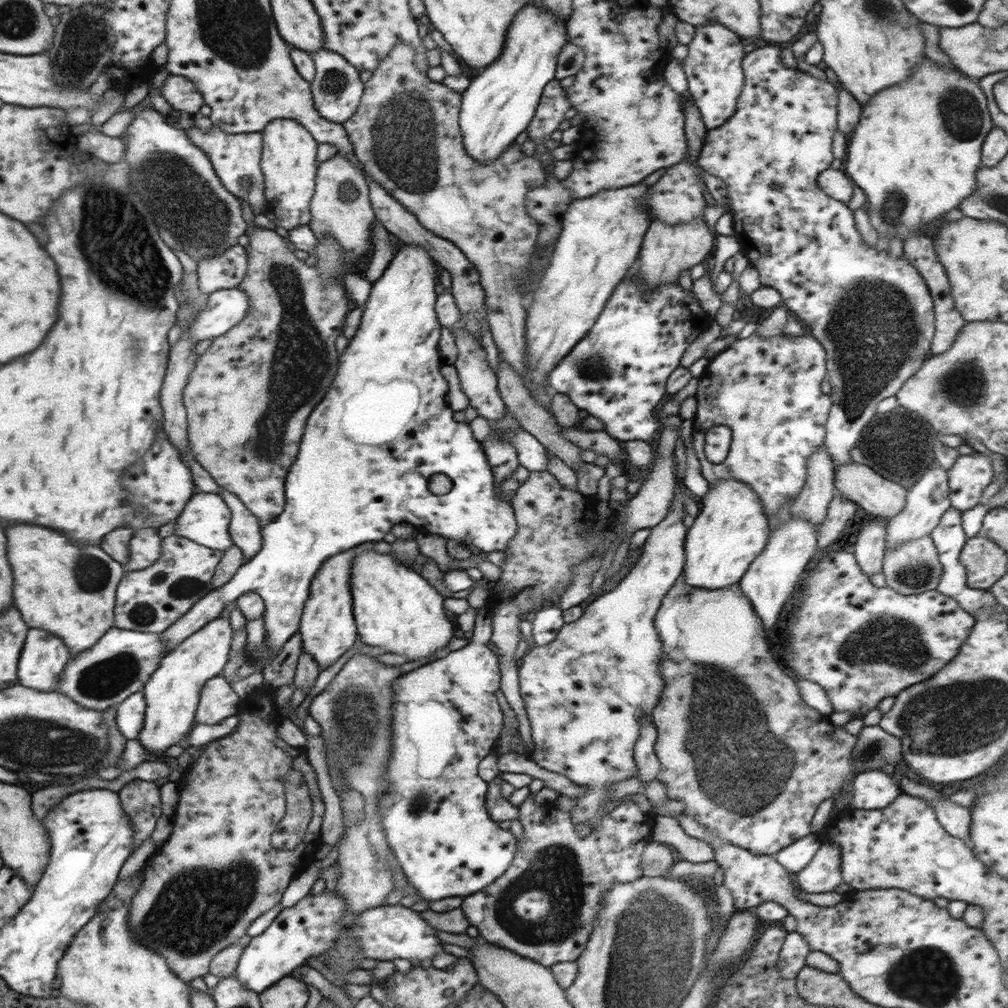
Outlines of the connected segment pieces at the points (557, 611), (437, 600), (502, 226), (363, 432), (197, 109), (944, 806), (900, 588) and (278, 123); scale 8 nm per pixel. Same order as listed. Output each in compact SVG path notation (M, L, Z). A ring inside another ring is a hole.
M550 603L535 610L533 624L534 644L544 646L550 644L563 627L562 609L558 604Z
M372 548L359 550L351 572L353 615L356 621L358 640L367 644L367 650L391 652L406 656L409 661L430 658L434 652L448 648L454 635L454 626L444 613L445 599L415 569L397 562L390 554L378 553Z
M398 43L395 48L388 53L386 59L379 62L378 68L373 71L372 77L365 83L365 89L360 99L360 104L356 112L343 122L343 127L346 129L349 141L352 143L353 151L357 160L363 166L363 170L367 177L370 177L374 182L380 186L390 195L393 196L404 208L416 216L417 221L424 227L433 232L436 236L445 238L452 241L460 251L470 260L470 263L478 270L480 274L480 284L485 292L485 309L487 322L490 326L490 331L493 336L495 346L499 351L499 356L503 358L523 379L524 386L532 389L529 382L529 370L527 369L527 340L525 337L525 323L527 318L527 310L524 308L522 301L521 287L524 272L530 264L531 256L534 253L534 246L536 246L537 238L539 237L540 224L536 222L531 214L527 211L527 196L529 192L534 190L535 187L540 188L543 186L544 181L547 179L547 172L541 160L534 155L528 156L522 152L521 145L514 142L512 143L496 160L490 161L486 164L480 164L476 159L473 159L468 151L464 148L462 131L459 125L459 112L462 104L462 93L456 89L448 88L441 82L430 80L425 74L422 74L413 63L414 49L409 44Z
M405 243L404 247L396 252L394 259L392 259L389 266L385 269L382 277L373 284L371 288L372 292L370 292L368 300L362 306L364 314L362 314L360 328L358 328L358 332L352 337L352 340L349 340L348 348L338 358L340 362L337 362L338 372L336 372L336 380L332 380L332 386L328 388L324 400L320 401L312 409L310 416L307 418L299 444L300 449L297 459L291 464L285 478L285 509L275 518L274 522L261 528L260 532L263 537L261 549L248 562L243 563L232 577L232 580L229 580L226 584L213 589L206 596L200 598L184 616L173 622L161 634L167 650L174 650L192 633L200 630L206 623L222 614L226 608L226 604L236 601L241 594L256 592L265 602L265 612L263 614L266 629L265 646L272 660L282 650L286 641L294 633L298 632L303 606L306 600L308 600L310 583L316 571L321 567L321 564L331 556L347 551L356 545L362 543L375 544L379 540L383 540L386 534L391 532L394 524L400 522L412 523L412 526L416 530L419 530L425 535L436 534L445 539L454 538L454 540L458 540L463 546L464 542L469 542L469 544L473 544L485 554L494 552L494 550L503 551L508 546L510 539L516 536L518 526L515 519L515 511L508 501L499 499L495 495L495 476L481 442L478 442L474 438L472 429L468 424L459 423L454 420L452 417L453 410L447 405L446 394L448 393L448 384L441 372L443 365L441 356L439 355L441 326L435 312L435 302L437 301L435 286L440 281L440 269L440 266L432 259L432 255L425 248L421 248L417 244ZM432 474L446 474L454 482L454 490L450 490L448 494L442 494L442 496L432 494L428 490L428 478Z
M171 74L164 83L161 95L176 111L201 114L205 111L205 100L196 85L184 76Z
M895 770L892 778L902 788L902 792L930 804L934 808L939 823L948 834L961 838L969 844L971 838L970 808L964 808L950 802L948 791L940 792L926 785L916 784L902 774L900 770Z
M930 535L911 541L904 542L904 544L885 552L883 560L886 584L903 595L934 590L939 585L943 573L939 554Z
M274 119L261 133L263 151L260 164L264 175L264 216L282 233L308 225L311 221L310 203L315 193L315 178L319 165L319 142L314 140L297 120L292 119Z

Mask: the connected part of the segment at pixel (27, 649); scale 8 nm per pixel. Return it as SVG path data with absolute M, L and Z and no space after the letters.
M29 628L17 662L17 680L42 692L55 691L72 654L56 636L41 628Z

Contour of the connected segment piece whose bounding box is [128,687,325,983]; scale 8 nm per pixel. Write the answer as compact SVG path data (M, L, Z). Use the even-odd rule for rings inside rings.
M256 688L242 699L236 714L240 722L234 732L206 745L200 758L189 766L180 783L171 835L158 847L158 854L146 862L141 871L143 880L139 891L131 900L128 926L133 935L146 948L160 953L171 971L187 983L208 973L211 960L220 950L236 943L246 935L246 930L258 916L280 902L282 893L293 878L308 868L320 843L325 804L317 775L302 750L293 748L278 737L276 729L282 716L269 695L268 688ZM294 771L300 772L307 782L312 818L302 842L285 851L271 845L271 834L286 813L285 780Z

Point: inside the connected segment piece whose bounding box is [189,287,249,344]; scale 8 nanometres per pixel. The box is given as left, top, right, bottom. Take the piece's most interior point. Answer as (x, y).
(225, 309)

